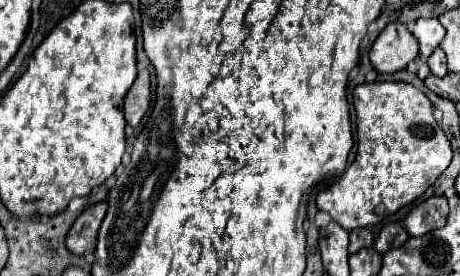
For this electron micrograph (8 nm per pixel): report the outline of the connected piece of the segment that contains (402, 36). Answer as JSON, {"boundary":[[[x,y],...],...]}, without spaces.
{"boundary":[[[389,22],[379,38],[373,42],[369,58],[379,74],[393,74],[403,68],[419,54],[415,36],[401,22]]]}

